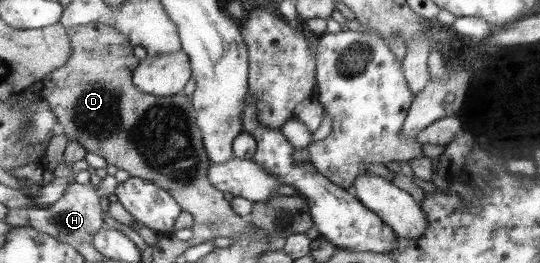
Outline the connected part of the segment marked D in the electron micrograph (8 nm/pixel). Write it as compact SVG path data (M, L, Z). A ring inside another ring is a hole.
M92 25L74 26L67 28L70 36L70 57L58 69L51 71L41 80L38 89L39 97L43 98L57 116L58 128L65 132L68 140L77 140L88 153L94 153L118 169L124 169L132 177L144 178L146 181L158 184L173 195L180 204L182 212L193 216L193 236L188 245L198 245L210 242L217 237L234 237L240 239L242 235L250 234L255 227L247 218L237 215L224 197L224 192L216 189L208 181L208 167L210 160L202 144L202 133L195 123L195 112L190 97L177 94L169 97L157 97L138 90L133 83L133 71L141 62L133 52L133 45L126 35L112 26ZM166 133L178 133L175 145L166 143Z

